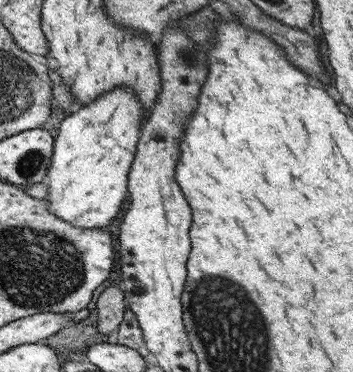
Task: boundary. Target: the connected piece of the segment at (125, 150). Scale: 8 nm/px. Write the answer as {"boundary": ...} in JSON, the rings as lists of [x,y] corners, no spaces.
{"boundary":[[[127,86],[115,88],[115,90],[111,90],[111,92],[103,94],[103,96],[99,96],[97,100],[93,100],[93,102],[89,102],[89,104],[85,104],[85,106],[81,106],[79,109],[71,109],[71,114],[65,117],[62,121],[59,133],[54,139],[53,157],[51,157],[51,165],[49,165],[49,169],[47,169],[47,176],[45,178],[45,181],[49,184],[49,187],[47,187],[47,195],[45,195],[45,198],[43,199],[47,202],[47,204],[49,204],[47,205],[49,212],[51,212],[51,214],[55,214],[57,218],[61,218],[62,222],[67,222],[68,224],[71,224],[71,226],[75,226],[77,228],[108,229],[115,216],[117,216],[119,210],[121,210],[123,198],[125,198],[125,194],[127,194],[128,174],[133,159],[135,158],[135,153],[137,152],[137,143],[144,120],[146,119],[143,118],[143,108],[141,108],[141,104],[139,104],[139,98],[137,98],[137,96],[135,96],[135,92],[133,92],[131,88],[127,88]]]}

